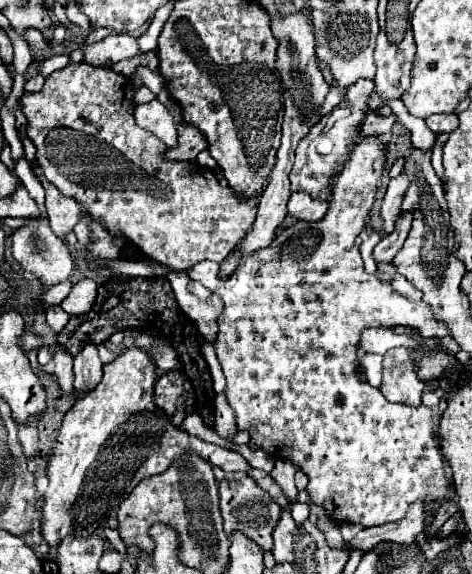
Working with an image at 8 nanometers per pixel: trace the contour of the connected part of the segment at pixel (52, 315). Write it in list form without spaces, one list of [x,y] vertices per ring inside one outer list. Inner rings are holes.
[[[51,307],[51,309],[45,313],[45,317],[47,317],[47,325],[49,325],[55,333],[63,331],[65,323],[69,321],[69,315],[67,315],[61,307]]]

